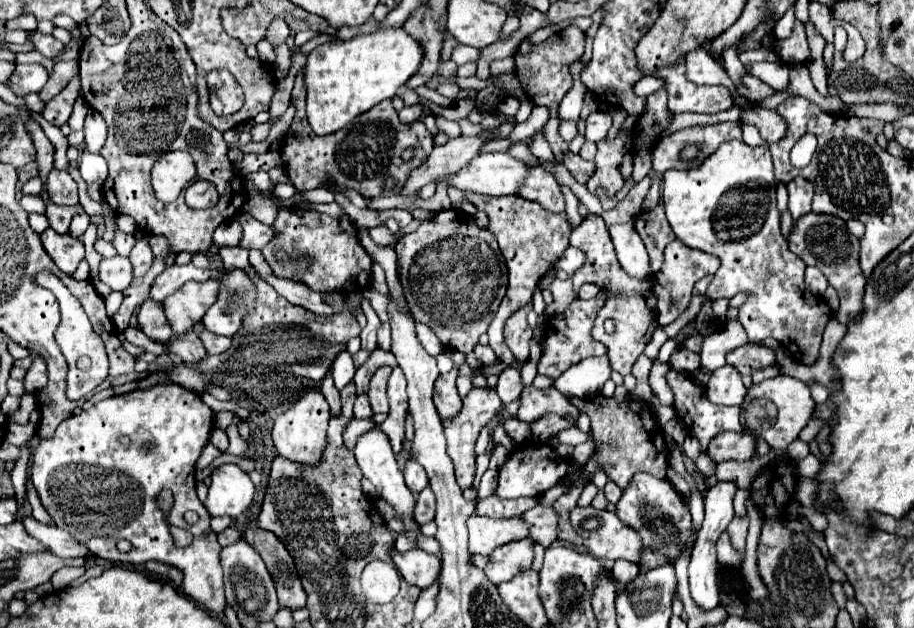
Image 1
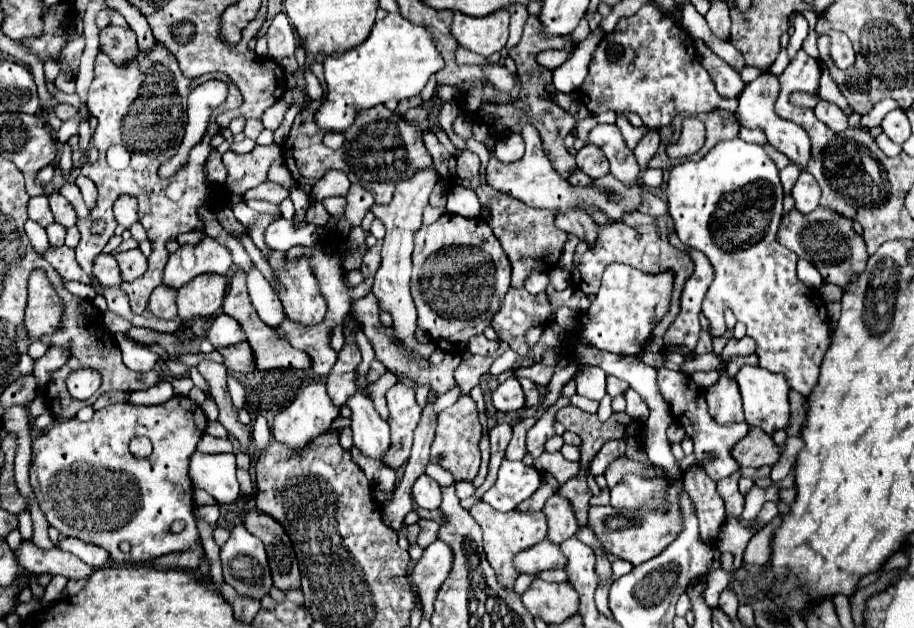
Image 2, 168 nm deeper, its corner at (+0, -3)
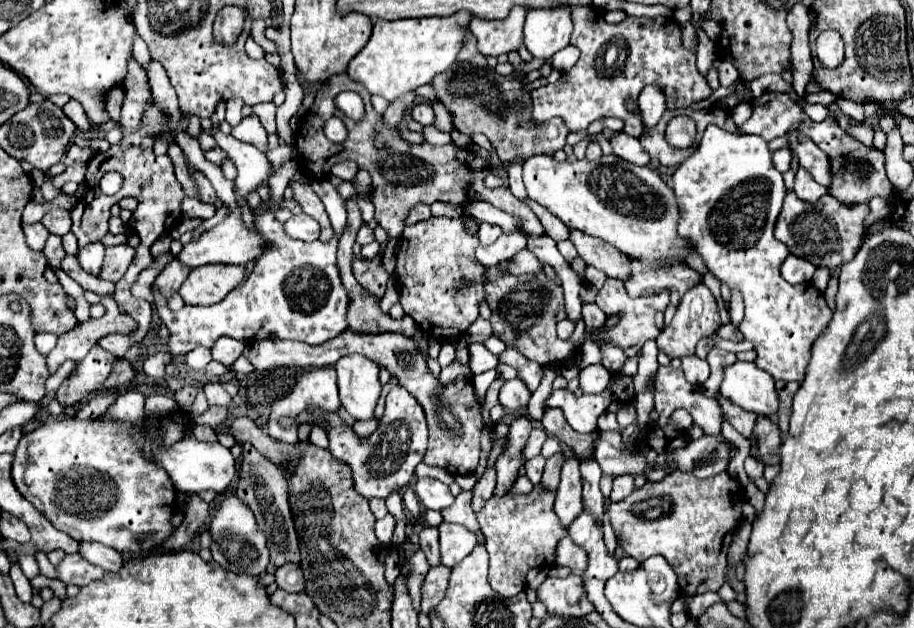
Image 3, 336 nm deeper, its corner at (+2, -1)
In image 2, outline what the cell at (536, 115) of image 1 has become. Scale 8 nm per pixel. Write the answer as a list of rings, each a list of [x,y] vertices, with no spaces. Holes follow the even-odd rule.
[[[506,134],[496,142],[494,148],[496,158],[502,158],[504,162],[512,162],[512,160],[520,160],[524,154],[524,140],[520,134]]]

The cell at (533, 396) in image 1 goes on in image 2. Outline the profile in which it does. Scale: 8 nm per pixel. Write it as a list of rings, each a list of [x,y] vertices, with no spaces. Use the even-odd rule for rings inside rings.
[[[520,378],[520,384],[522,384],[522,390],[526,394],[526,408],[540,406],[542,404],[542,394],[540,394],[538,386],[532,380],[526,380],[526,378]]]

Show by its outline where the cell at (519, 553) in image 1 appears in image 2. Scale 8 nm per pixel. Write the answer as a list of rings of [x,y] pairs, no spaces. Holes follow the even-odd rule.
[[[542,540],[526,550],[520,550],[514,558],[514,568],[518,574],[528,574],[528,576],[538,576],[542,570],[548,568],[562,568],[564,566],[564,556],[560,554],[558,546],[552,546],[552,542]]]

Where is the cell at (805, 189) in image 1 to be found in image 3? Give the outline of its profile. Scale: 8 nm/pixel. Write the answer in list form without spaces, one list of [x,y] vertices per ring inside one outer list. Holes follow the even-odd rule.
[[[798,168],[796,172],[796,182],[794,182],[794,192],[798,194],[800,200],[806,200],[806,202],[814,202],[818,200],[820,196],[826,194],[826,190],[810,176],[810,172],[806,172],[806,168]]]

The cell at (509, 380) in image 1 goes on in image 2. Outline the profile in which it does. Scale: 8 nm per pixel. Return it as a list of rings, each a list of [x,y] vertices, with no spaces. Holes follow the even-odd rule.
[[[508,378],[506,382],[502,382],[494,394],[492,394],[492,402],[500,412],[516,412],[524,406],[524,392],[522,386],[516,378]]]

